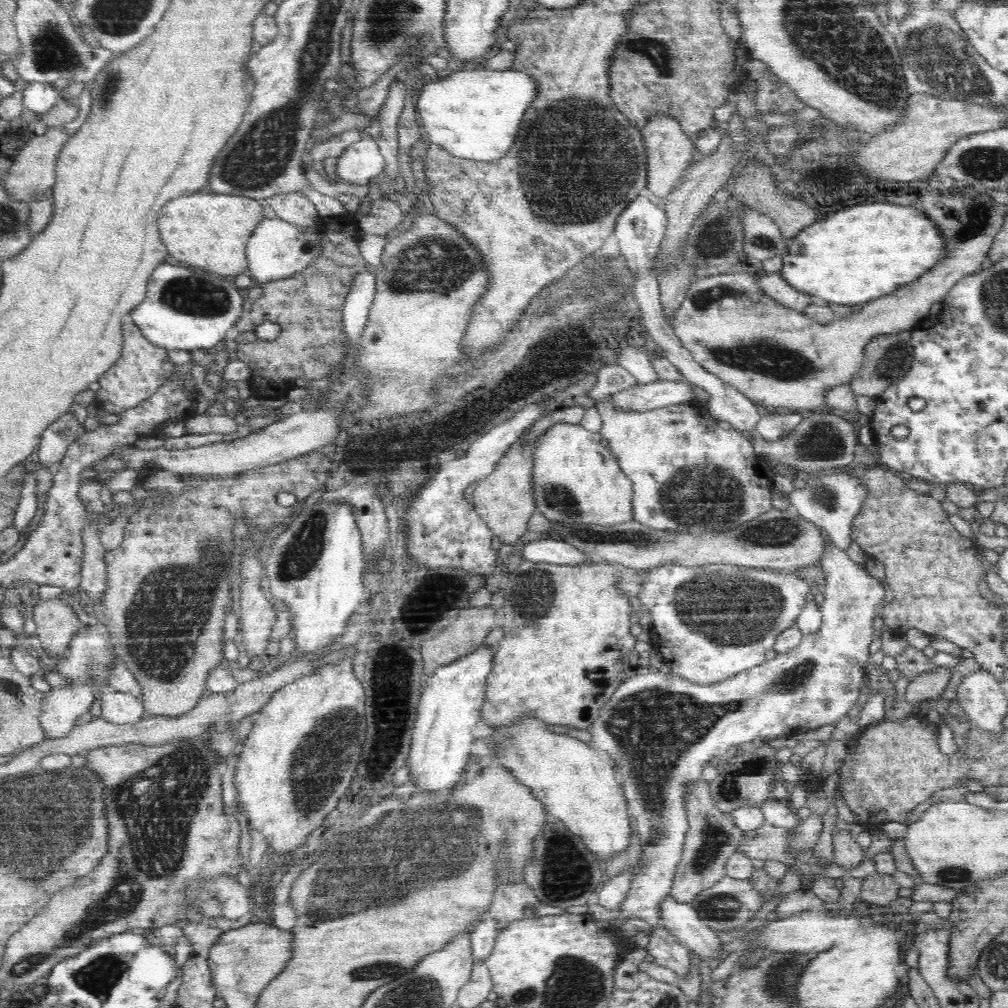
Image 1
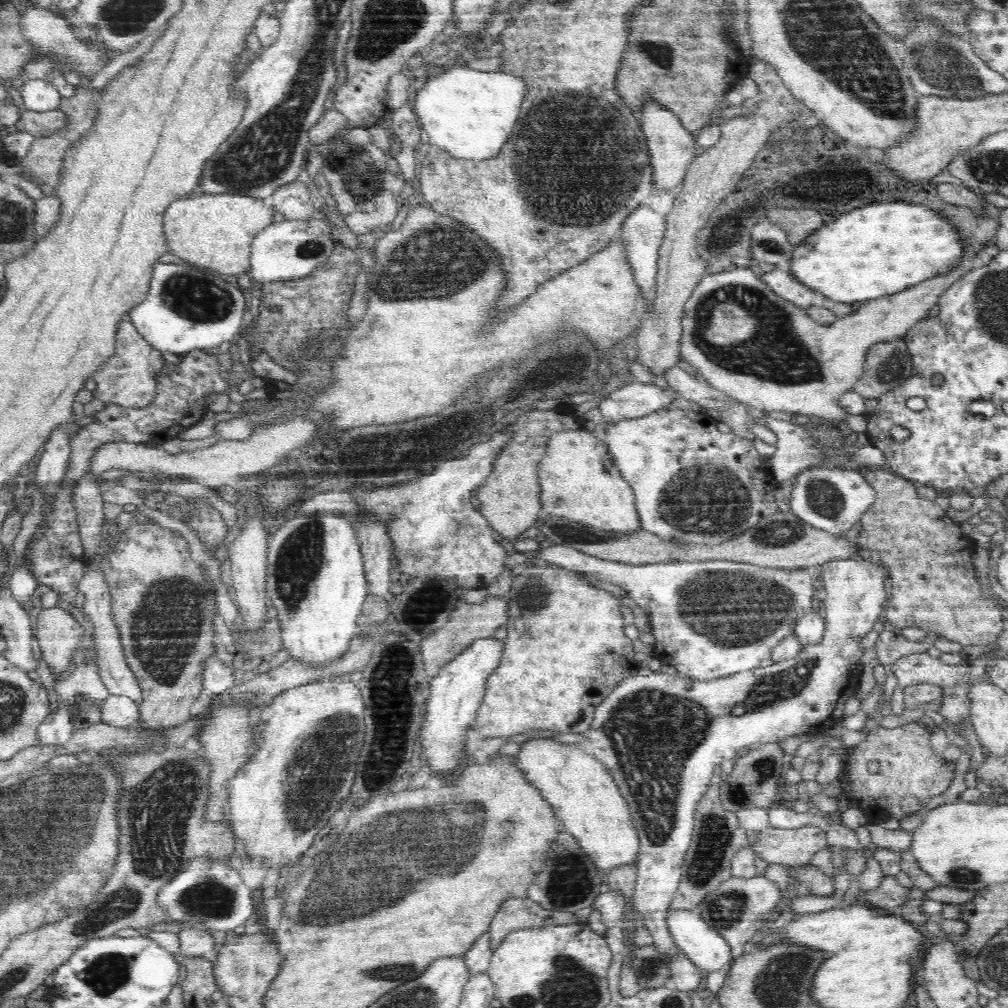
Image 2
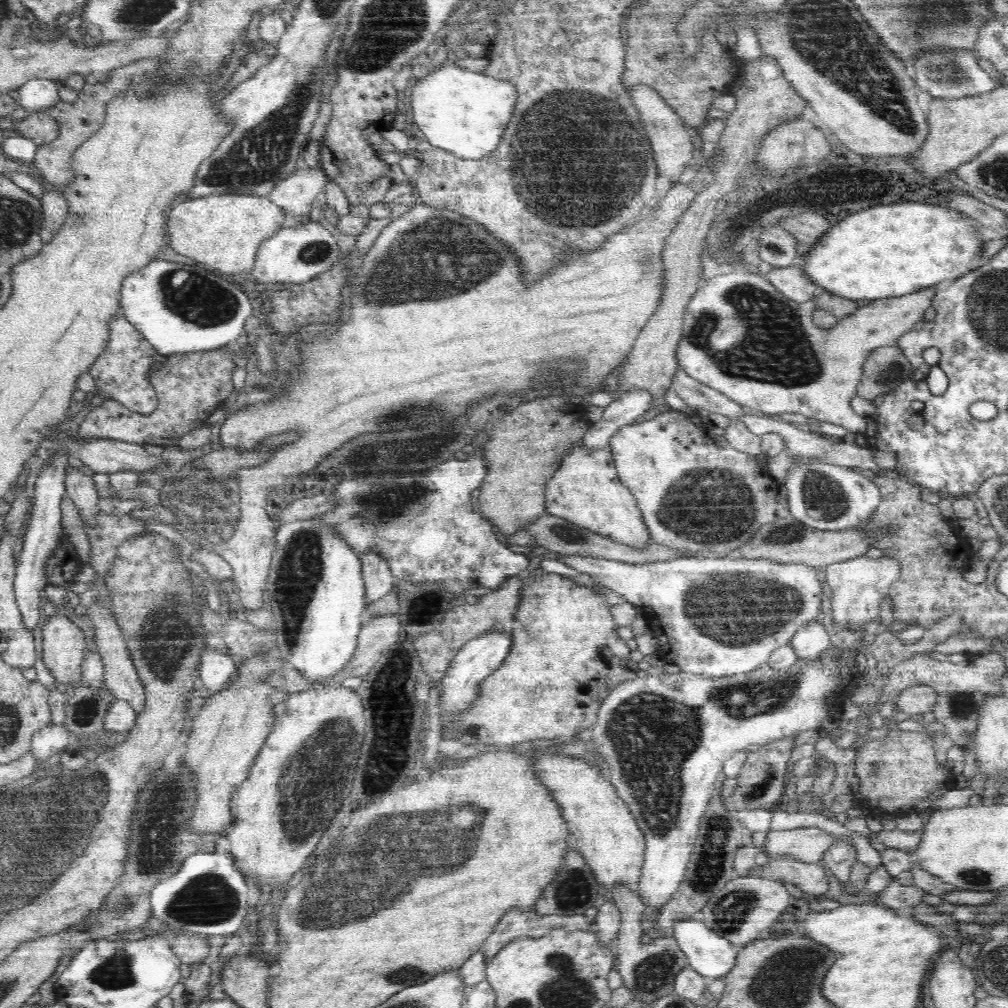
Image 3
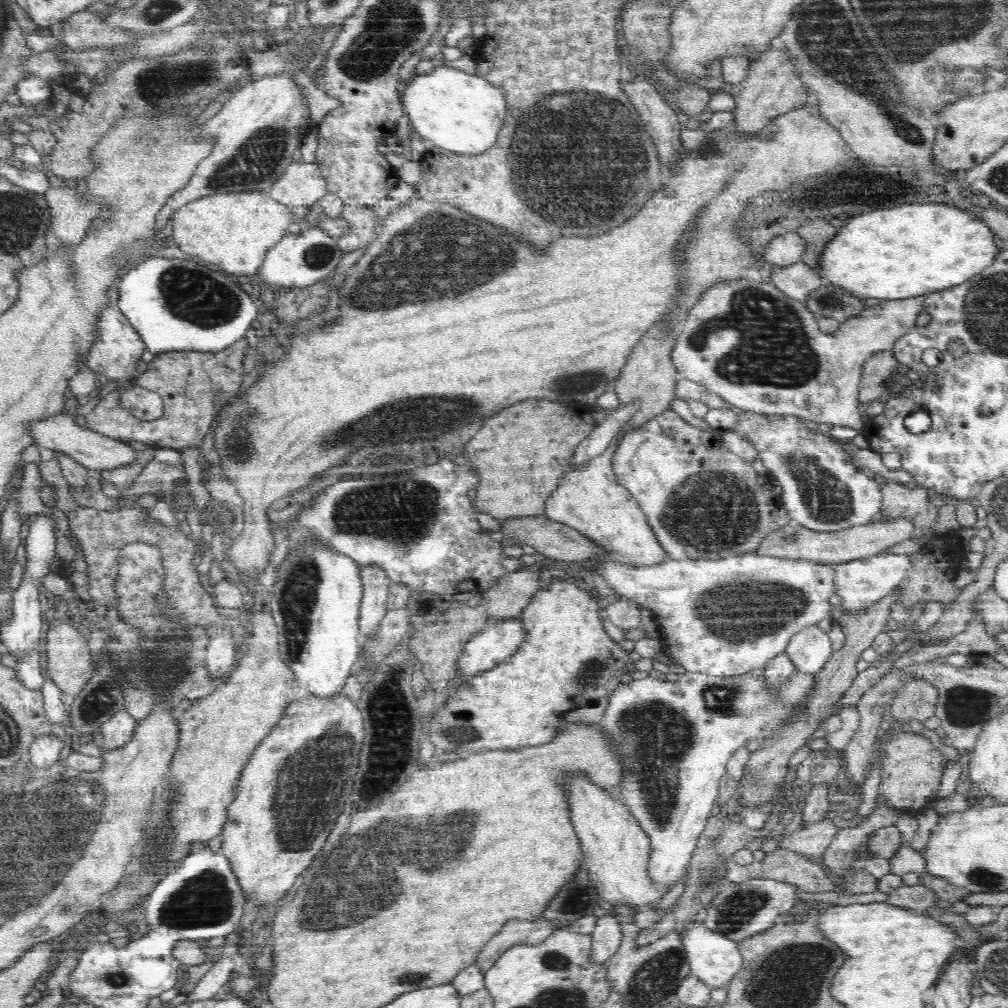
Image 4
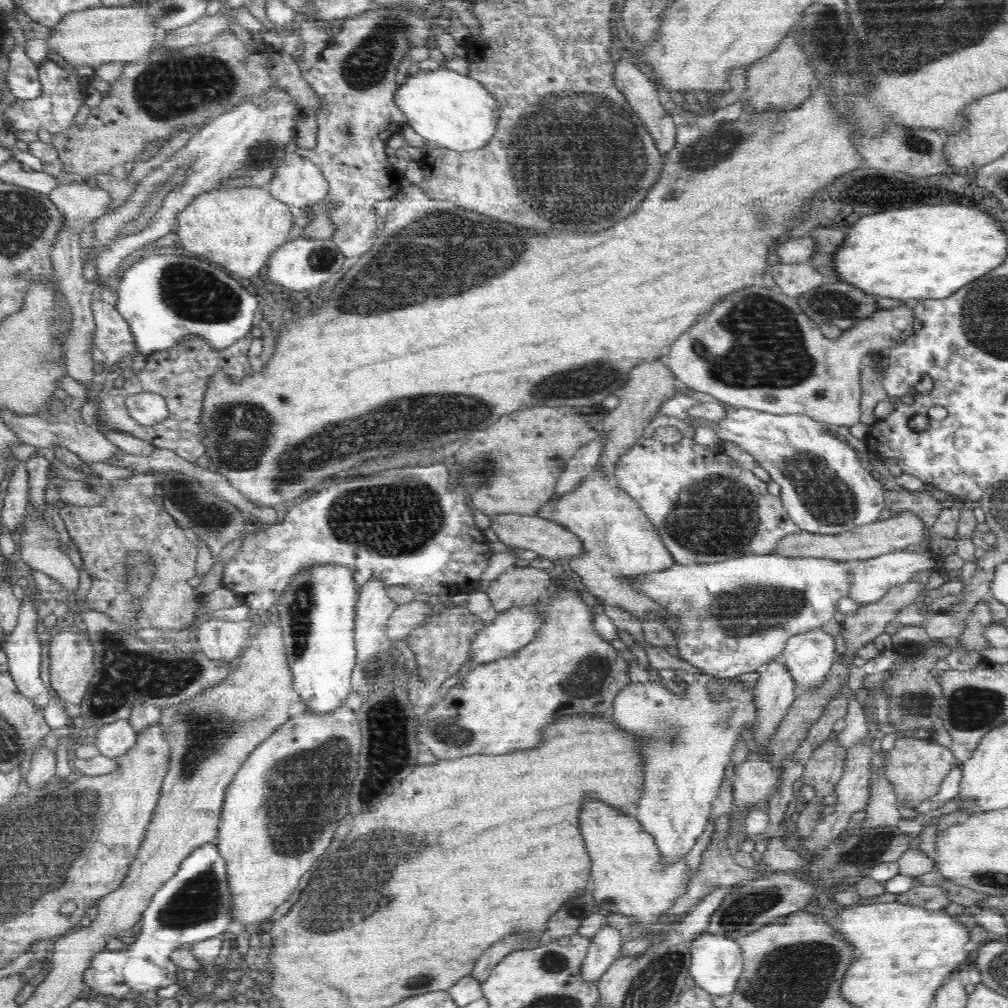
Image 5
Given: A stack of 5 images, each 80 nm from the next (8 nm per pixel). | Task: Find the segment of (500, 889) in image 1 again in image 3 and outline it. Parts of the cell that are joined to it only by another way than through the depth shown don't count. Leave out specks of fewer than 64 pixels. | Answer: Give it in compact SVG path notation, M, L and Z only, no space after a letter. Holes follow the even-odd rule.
M512 910L504 916L504 920L498 922L496 930L492 936L482 944L485 963L490 964L494 956L510 944L514 938L520 936L530 936L530 938L540 938L548 934L554 928L565 927L566 929L588 930L590 931L590 920L584 915L560 916L548 914L548 916L538 916L536 912L520 912Z

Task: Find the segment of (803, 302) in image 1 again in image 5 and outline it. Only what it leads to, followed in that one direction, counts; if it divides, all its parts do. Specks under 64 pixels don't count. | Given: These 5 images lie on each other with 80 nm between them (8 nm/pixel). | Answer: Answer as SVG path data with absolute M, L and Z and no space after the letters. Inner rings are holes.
M810 263L776 264L768 270L774 276L778 286L788 296L800 296L811 288L816 288L827 281Z

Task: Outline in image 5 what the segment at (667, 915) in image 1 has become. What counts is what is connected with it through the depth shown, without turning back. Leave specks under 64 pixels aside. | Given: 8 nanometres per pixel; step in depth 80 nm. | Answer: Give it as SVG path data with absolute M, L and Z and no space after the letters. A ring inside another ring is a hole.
M702 933L690 947L691 964L689 973L695 980L695 984L708 991L715 999L717 996L730 998L730 994L736 991L736 982L743 971L743 956L740 945L731 938L720 934Z

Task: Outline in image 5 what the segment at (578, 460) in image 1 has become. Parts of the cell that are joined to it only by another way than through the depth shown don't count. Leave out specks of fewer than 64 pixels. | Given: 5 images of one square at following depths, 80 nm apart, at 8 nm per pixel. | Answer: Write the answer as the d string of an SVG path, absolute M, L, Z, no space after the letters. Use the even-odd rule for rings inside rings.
M597 466L582 478L578 488L551 499L535 512L568 528L581 540L583 551L569 560L571 569L584 584L584 595L590 600L600 599L602 606L620 607L644 624L649 615L662 619L662 625L674 632L675 616L651 600L646 593L632 587L630 576L668 570L675 564L674 557L662 542L656 527L647 518L640 505L622 490L610 474L603 474Z

